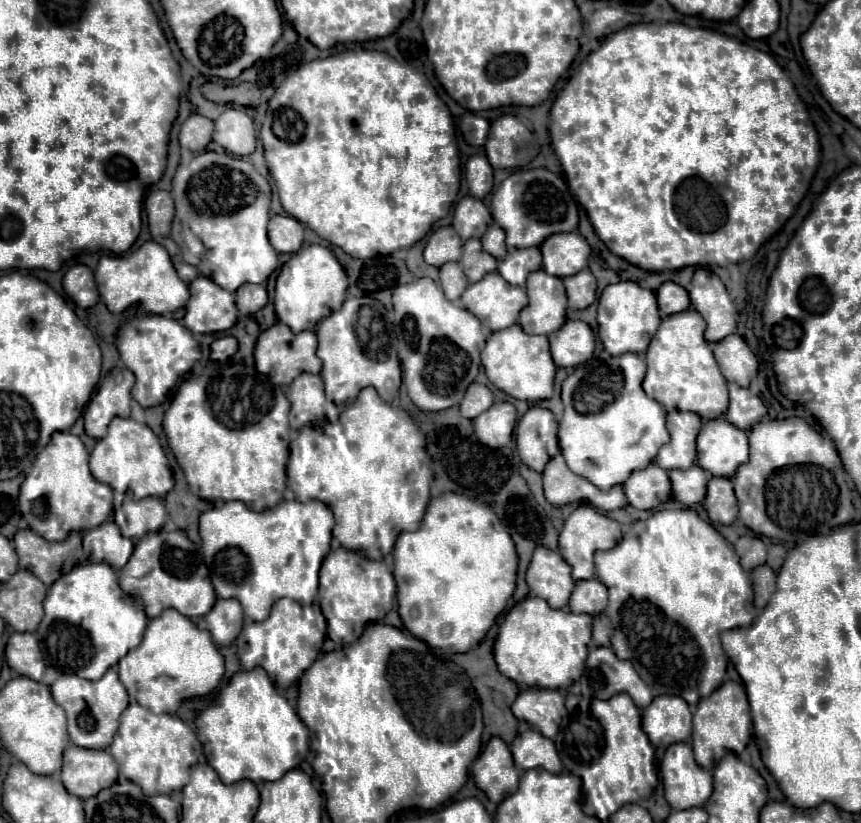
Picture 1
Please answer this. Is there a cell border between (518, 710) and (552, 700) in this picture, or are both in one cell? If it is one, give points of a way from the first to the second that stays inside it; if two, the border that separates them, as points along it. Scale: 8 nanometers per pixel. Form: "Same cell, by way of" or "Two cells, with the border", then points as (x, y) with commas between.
Same cell, by way of (542, 695)

